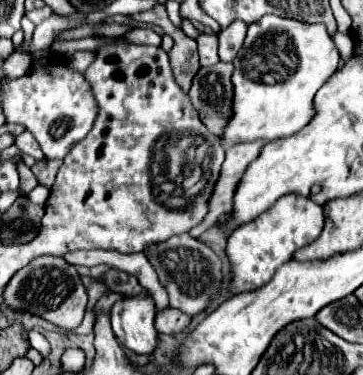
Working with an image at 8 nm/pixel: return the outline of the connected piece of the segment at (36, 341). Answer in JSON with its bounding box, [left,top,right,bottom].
[28,330,50,358]

